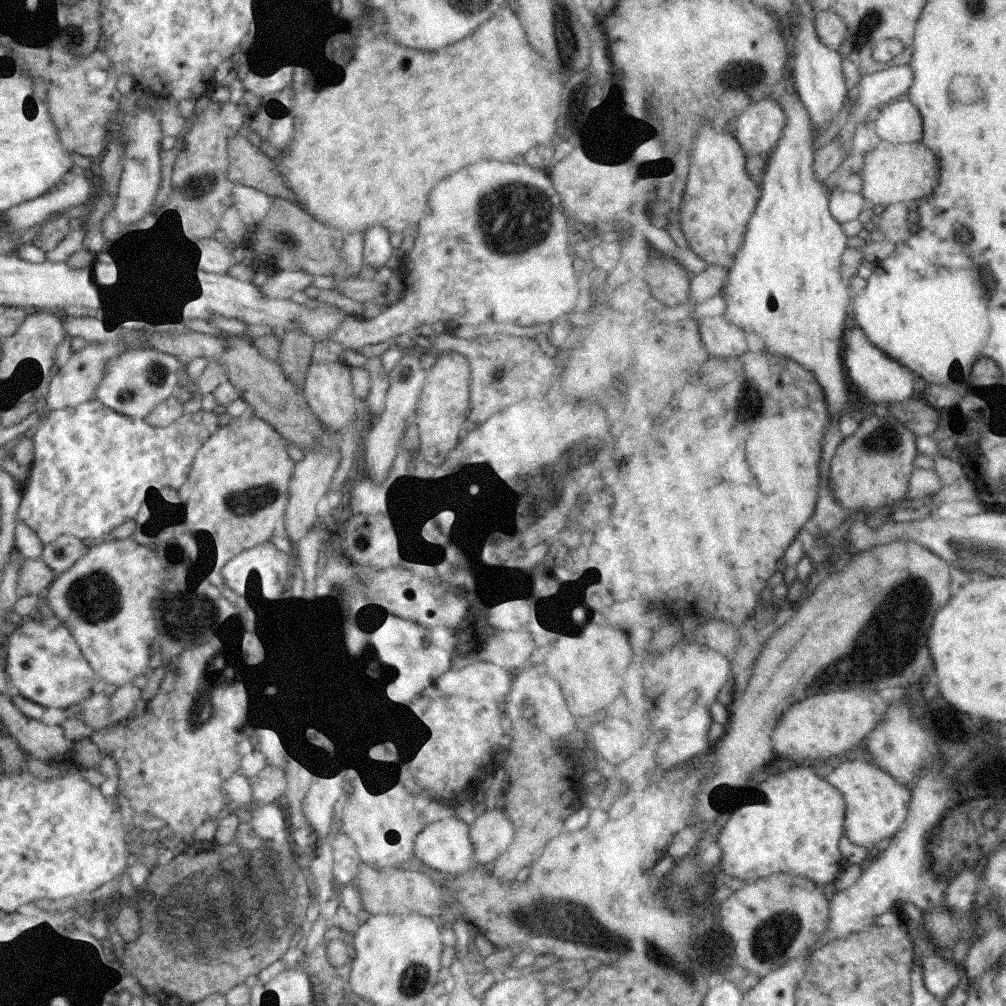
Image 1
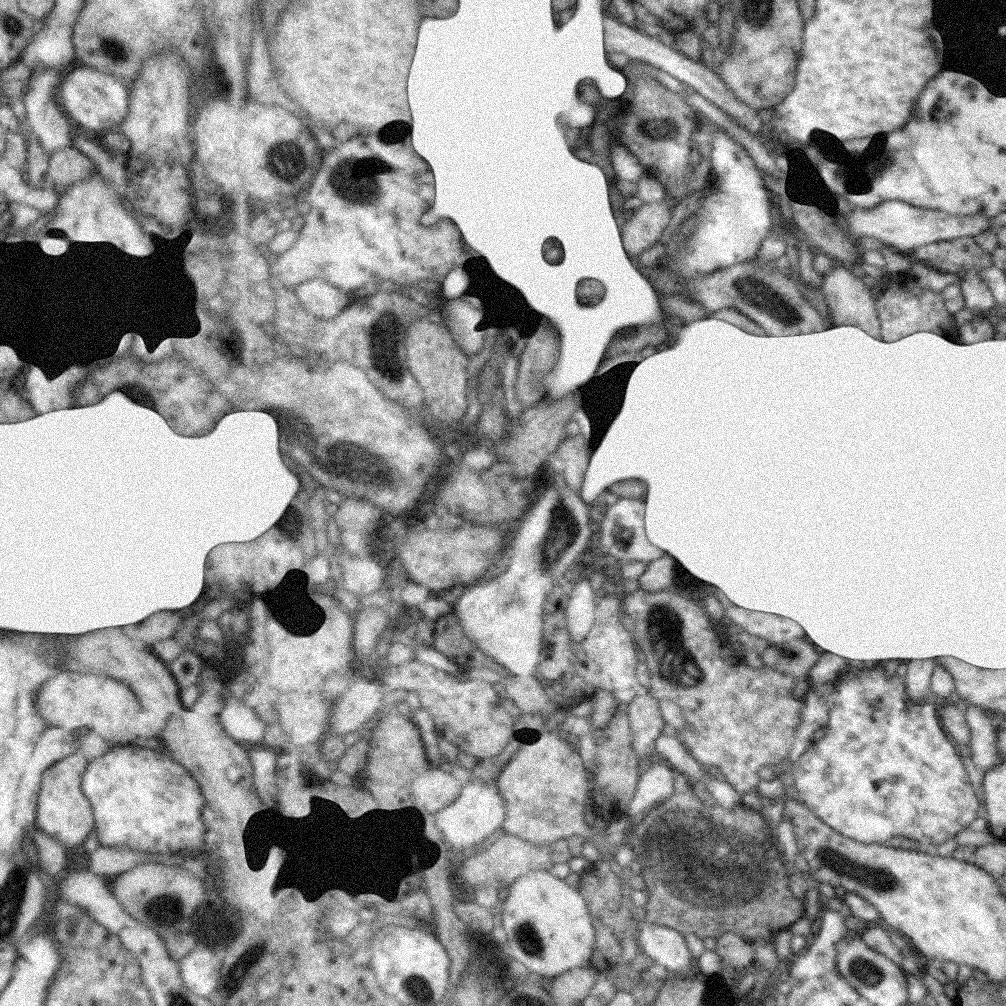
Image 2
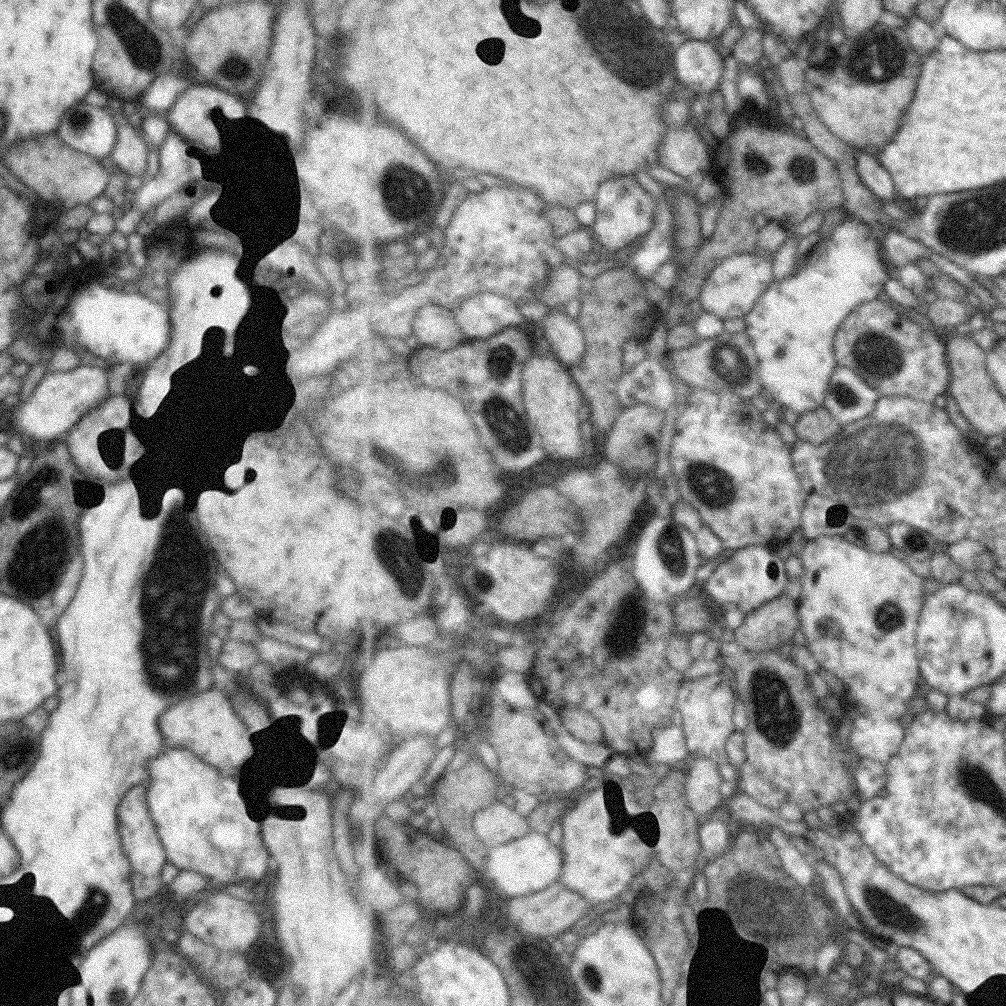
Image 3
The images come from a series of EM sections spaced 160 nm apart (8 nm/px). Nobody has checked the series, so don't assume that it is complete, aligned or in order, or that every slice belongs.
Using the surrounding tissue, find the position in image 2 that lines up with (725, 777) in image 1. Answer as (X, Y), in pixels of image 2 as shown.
(206, 750)

